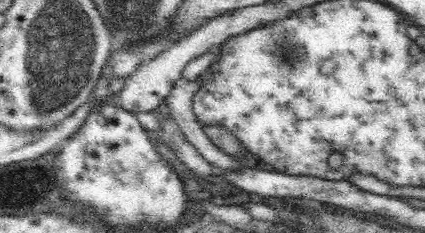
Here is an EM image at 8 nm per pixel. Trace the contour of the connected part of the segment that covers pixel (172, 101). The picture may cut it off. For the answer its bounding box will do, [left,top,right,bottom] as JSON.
[164,73,250,168]

